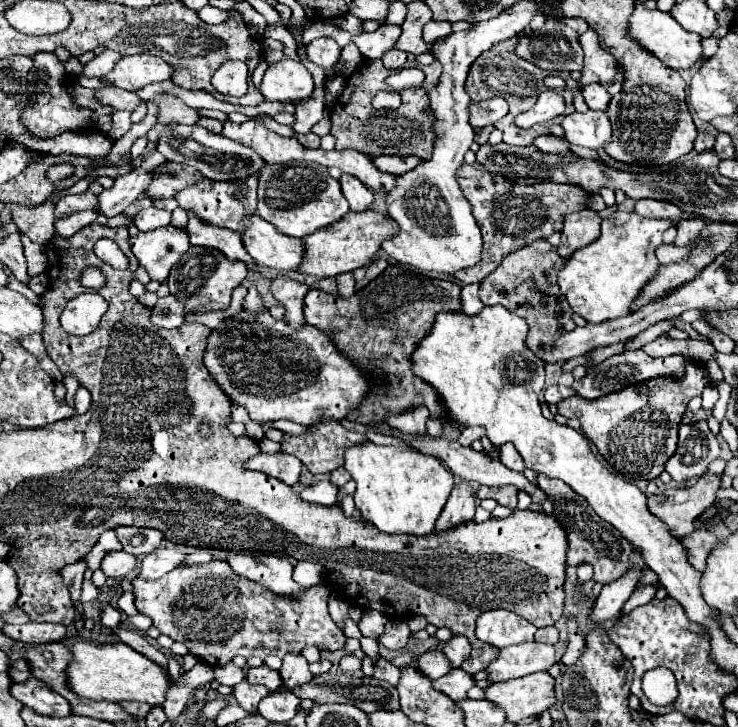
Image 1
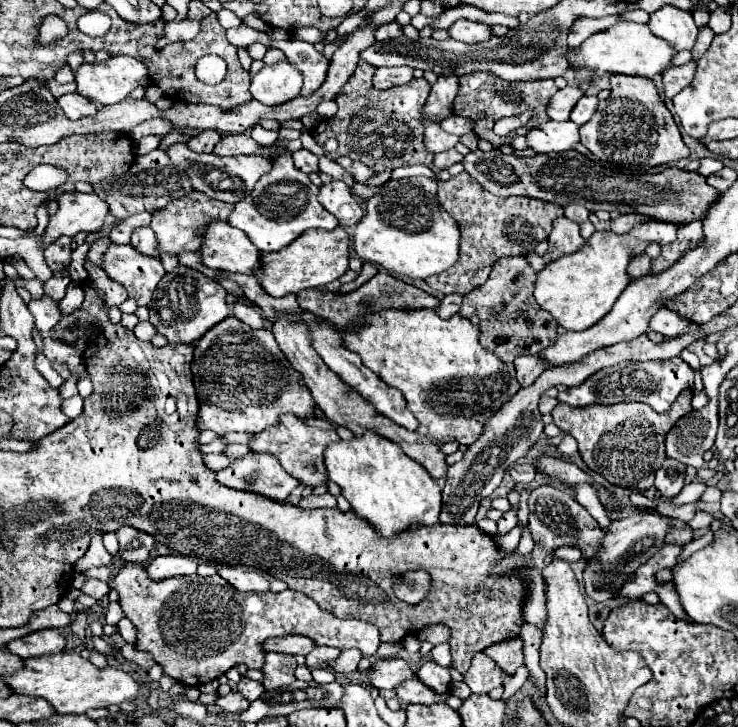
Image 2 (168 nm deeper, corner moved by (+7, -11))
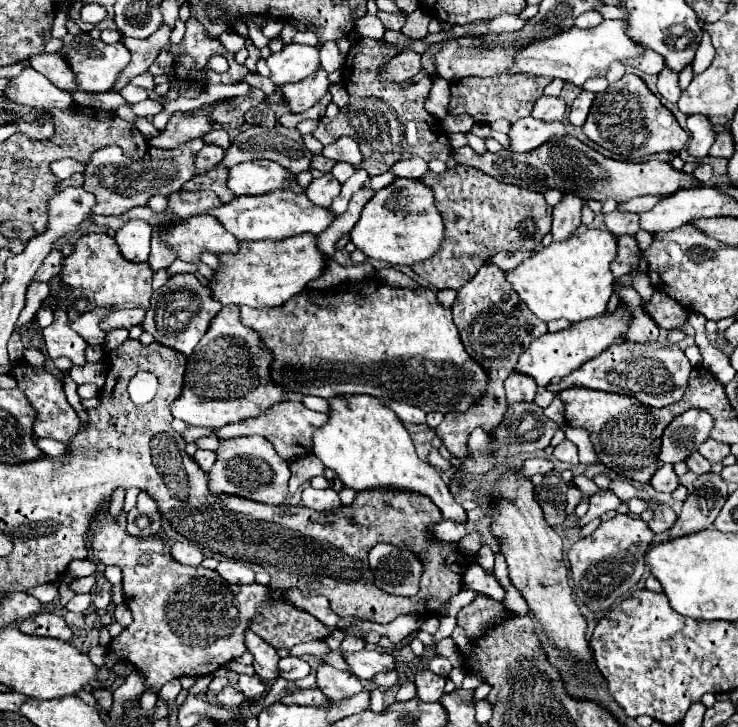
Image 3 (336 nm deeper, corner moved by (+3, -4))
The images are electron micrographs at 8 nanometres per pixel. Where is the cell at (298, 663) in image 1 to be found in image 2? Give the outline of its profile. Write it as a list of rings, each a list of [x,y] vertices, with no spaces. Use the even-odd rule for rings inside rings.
[[[266,653],[266,663],[262,667],[262,673],[264,673],[262,685],[266,689],[288,687],[290,683],[296,681],[296,677],[294,677],[296,667],[298,667],[298,663],[296,663],[294,655],[286,655],[286,653]]]

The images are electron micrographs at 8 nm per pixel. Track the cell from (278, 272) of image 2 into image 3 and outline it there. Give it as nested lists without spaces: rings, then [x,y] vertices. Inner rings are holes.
[[[290,236],[290,240],[242,242],[236,254],[220,254],[220,268],[210,278],[212,298],[222,304],[272,308],[302,292],[326,266],[324,254],[316,248],[316,236]]]

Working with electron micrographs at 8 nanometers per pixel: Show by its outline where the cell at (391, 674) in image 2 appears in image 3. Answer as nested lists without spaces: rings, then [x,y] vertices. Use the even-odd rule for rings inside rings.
[[[362,650],[354,654],[344,654],[346,664],[350,666],[350,674],[360,680],[370,680],[378,672],[394,670],[394,654],[380,650]]]

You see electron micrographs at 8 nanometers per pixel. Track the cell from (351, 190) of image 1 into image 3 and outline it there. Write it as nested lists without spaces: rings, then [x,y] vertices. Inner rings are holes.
[[[324,174],[318,180],[312,180],[312,184],[306,188],[306,196],[310,198],[310,202],[318,204],[318,206],[330,206],[334,196],[338,196],[340,192],[340,184],[332,174]]]

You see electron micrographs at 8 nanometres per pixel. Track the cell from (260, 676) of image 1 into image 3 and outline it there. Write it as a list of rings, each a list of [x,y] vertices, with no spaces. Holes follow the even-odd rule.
[[[244,674],[238,678],[238,688],[248,700],[256,698],[256,696],[262,696],[264,690],[266,690],[264,682],[258,676],[244,676]]]

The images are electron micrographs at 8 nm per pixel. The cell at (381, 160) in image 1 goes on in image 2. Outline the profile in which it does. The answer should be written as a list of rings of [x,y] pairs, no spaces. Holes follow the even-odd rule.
[[[338,159],[336,163],[340,163],[358,183],[366,183],[368,179],[372,179],[376,173],[370,169],[370,167],[366,167],[364,163],[358,163],[358,161],[352,161],[352,159]]]

